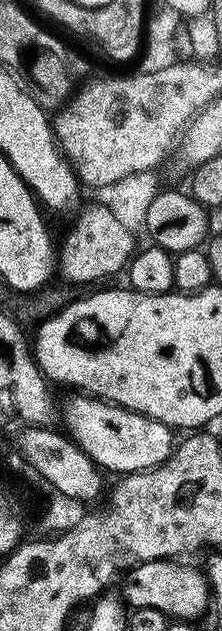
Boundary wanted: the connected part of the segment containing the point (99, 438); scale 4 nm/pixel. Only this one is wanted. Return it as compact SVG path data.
M69 395L60 406L60 416L65 417L64 428L75 444L92 459L97 468L106 474L132 475L148 473L167 464L175 450L174 430L141 413L133 413L119 405L88 395Z

